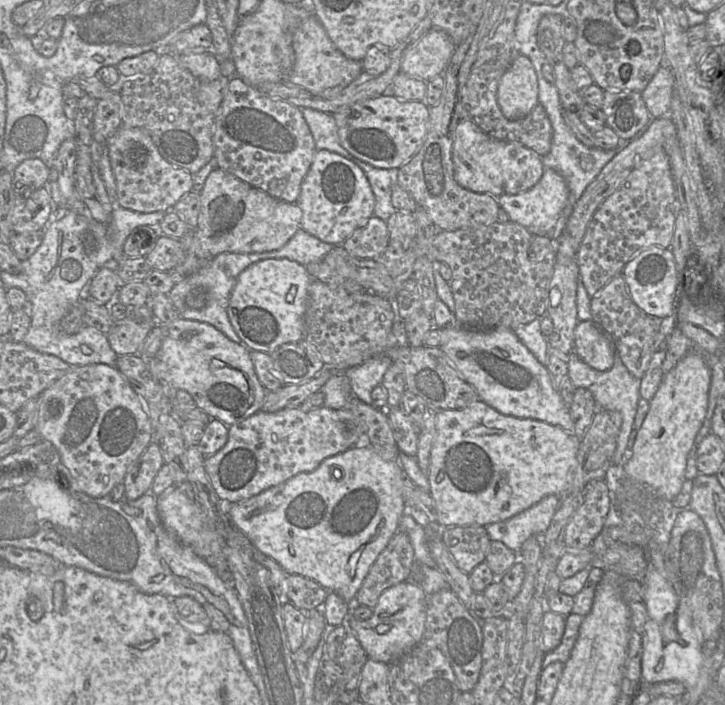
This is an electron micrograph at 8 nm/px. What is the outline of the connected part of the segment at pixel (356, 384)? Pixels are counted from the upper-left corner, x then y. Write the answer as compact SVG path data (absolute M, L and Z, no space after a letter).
M377 355L361 365L342 371L350 380L355 398L372 405L372 390L382 383L383 376L392 364L392 360L386 355Z

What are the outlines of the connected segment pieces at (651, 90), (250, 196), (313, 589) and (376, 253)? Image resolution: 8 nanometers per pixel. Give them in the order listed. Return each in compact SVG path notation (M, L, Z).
M665 63L659 67L646 88L641 92L651 119L669 114L674 83L674 75Z
M219 167L208 175L200 192L200 202L198 224L192 231L199 239L201 247L213 257L224 252L262 253L277 250L284 246L301 227L302 210L297 203L276 199Z
M289 574L286 578L286 599L302 612L319 610L328 590L310 578Z
M373 215L367 223L357 228L342 244L351 257L379 258L390 242L387 221Z

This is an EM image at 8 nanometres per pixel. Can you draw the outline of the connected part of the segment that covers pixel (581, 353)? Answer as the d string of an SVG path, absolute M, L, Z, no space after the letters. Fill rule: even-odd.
M592 319L578 322L574 331L573 352L584 363L598 371L607 371L614 364L614 344Z

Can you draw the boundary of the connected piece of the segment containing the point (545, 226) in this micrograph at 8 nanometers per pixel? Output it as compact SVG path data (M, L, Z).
M545 168L538 183L529 190L512 195L502 194L497 202L510 221L525 227L534 236L551 236L562 210L569 202L569 190L564 178L551 168Z

